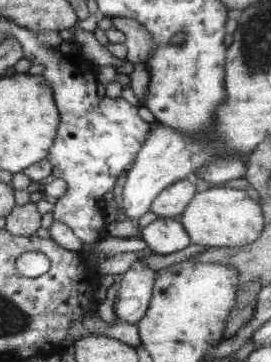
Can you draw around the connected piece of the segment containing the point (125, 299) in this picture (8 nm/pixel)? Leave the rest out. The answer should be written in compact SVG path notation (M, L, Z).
M141 260L122 273L122 280L114 301L117 318L138 325L148 310L157 271Z

